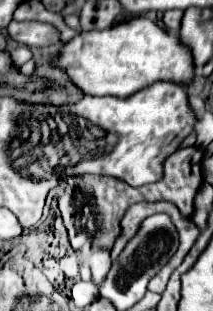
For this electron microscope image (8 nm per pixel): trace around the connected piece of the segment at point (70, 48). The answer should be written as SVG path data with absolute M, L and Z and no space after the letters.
M137 16L127 22L119 22L111 26L109 30L95 30L95 32L83 32L75 36L71 42L67 42L61 50L61 56L57 64L67 70L71 82L81 88L83 94L91 96L117 96L125 98L137 90L143 90L151 82L175 82L175 84L191 84L195 78L195 68L193 66L193 56L189 54L189 46L179 44L179 34L171 34L151 22L147 16Z

